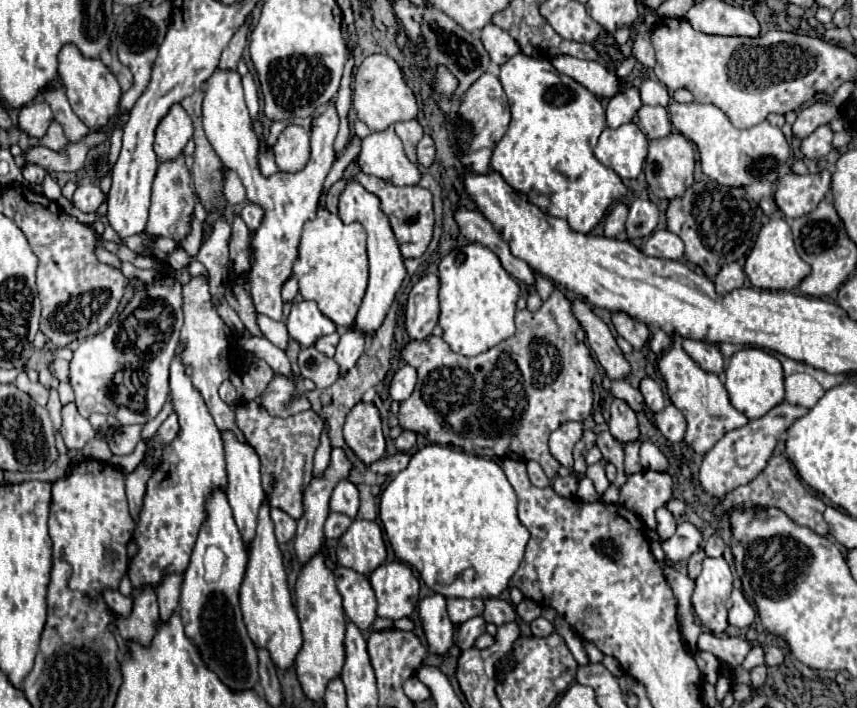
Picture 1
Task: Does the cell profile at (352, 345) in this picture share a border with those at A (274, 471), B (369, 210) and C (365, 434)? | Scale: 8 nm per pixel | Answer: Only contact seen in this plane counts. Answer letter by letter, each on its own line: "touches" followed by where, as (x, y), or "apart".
A: apart
B: touches (360, 332)
C: apart

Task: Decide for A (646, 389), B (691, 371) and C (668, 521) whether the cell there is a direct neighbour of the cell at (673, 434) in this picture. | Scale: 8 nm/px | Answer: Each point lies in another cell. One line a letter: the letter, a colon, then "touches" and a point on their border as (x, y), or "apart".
A: touches (661, 409)
B: touches (682, 415)
C: apart

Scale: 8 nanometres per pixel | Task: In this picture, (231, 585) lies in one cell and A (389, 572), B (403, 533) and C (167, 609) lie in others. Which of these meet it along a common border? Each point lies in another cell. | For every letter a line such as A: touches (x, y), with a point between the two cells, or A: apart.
A: apart
B: apart
C: touches (179, 593)

